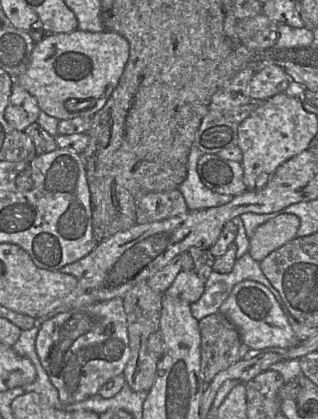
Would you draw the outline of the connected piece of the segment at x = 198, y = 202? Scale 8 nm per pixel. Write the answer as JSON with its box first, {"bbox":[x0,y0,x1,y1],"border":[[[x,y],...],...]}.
{"bbox":[178,146,234,210],"border":[[[196,146],[191,148],[187,160],[187,177],[178,187],[189,210],[221,206],[234,197],[213,192],[202,183],[197,172],[197,163],[202,154]]]}

